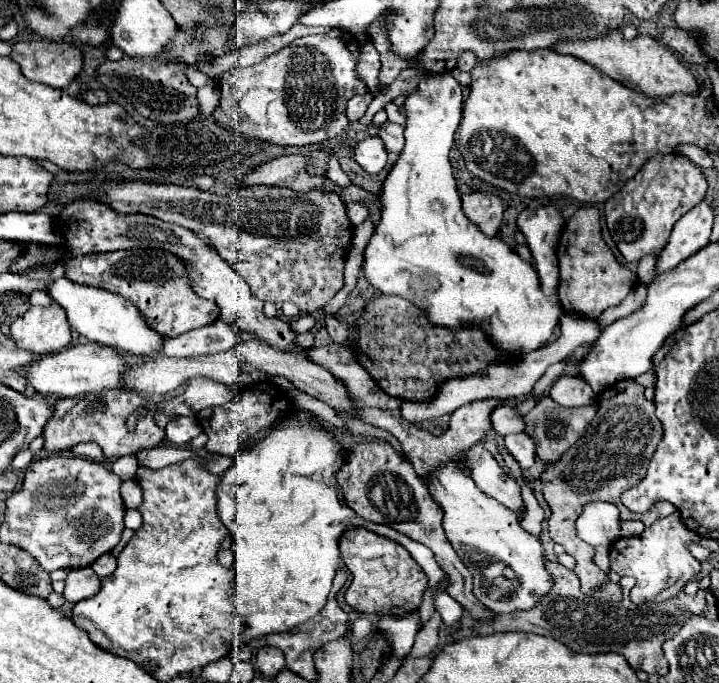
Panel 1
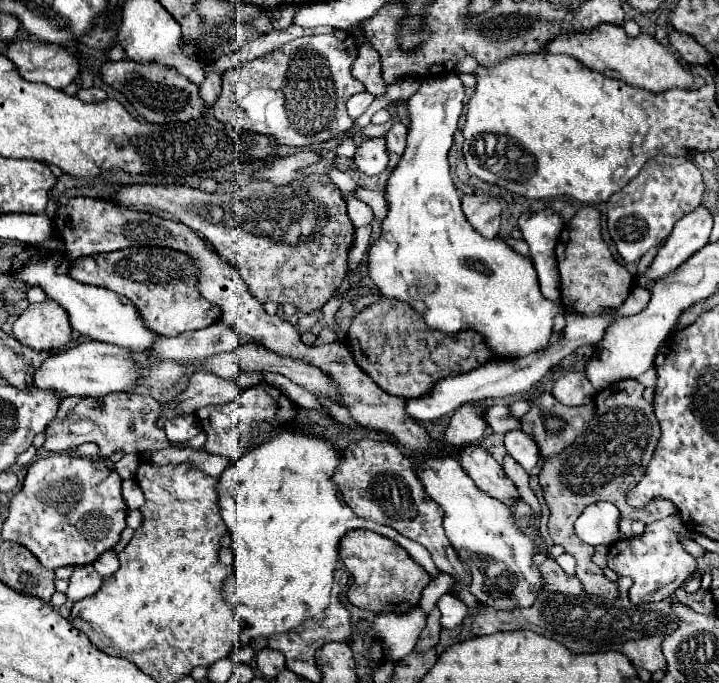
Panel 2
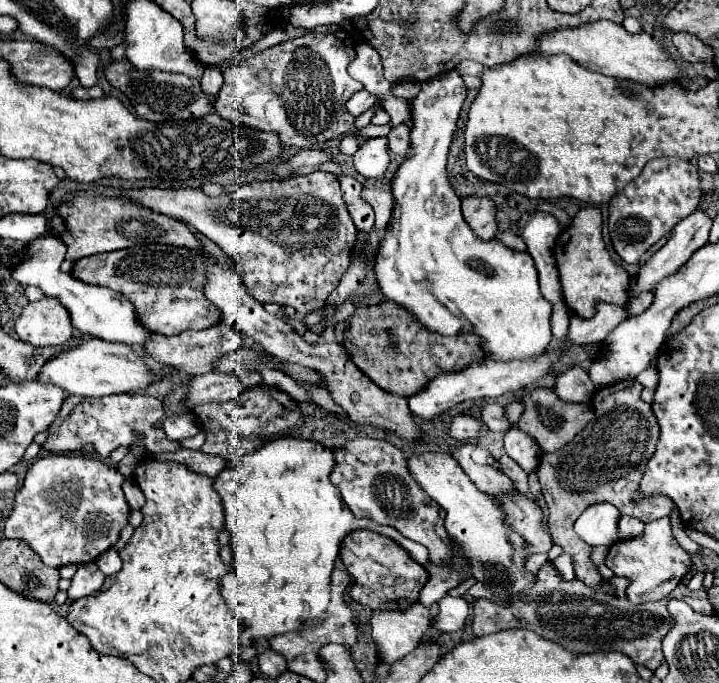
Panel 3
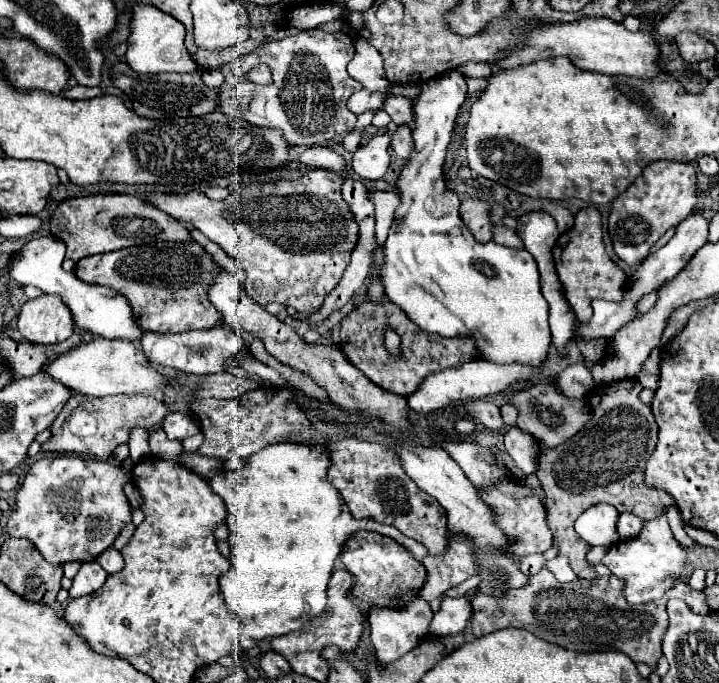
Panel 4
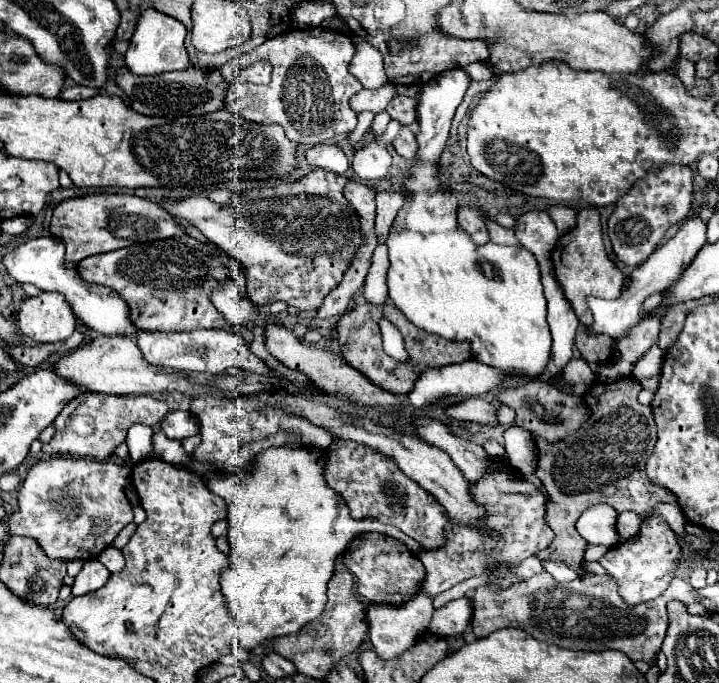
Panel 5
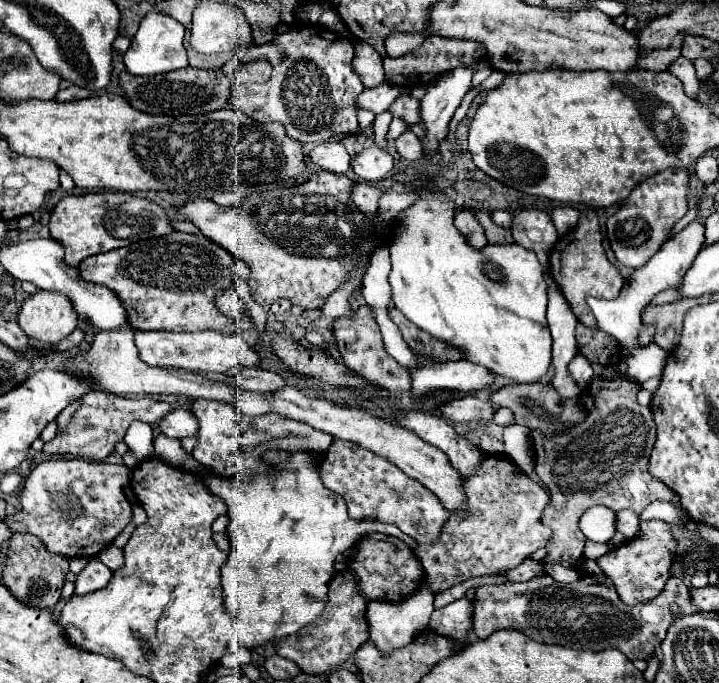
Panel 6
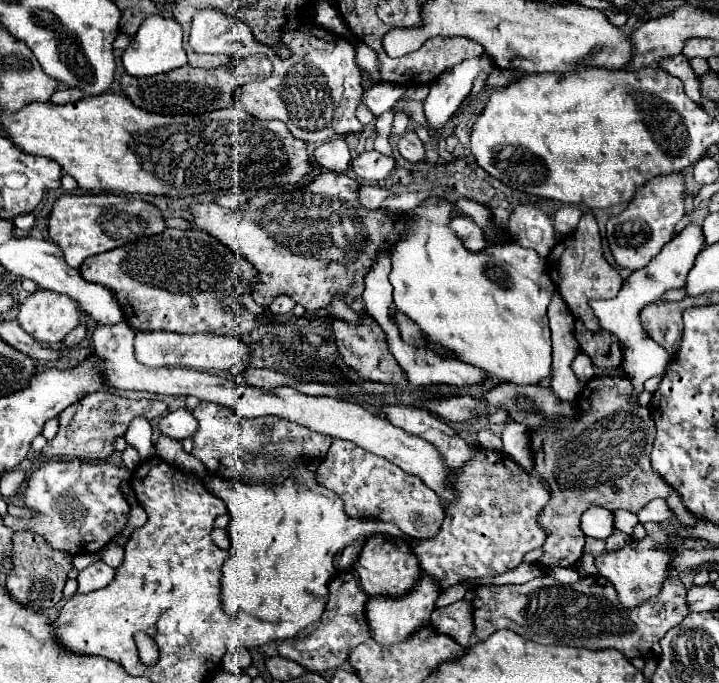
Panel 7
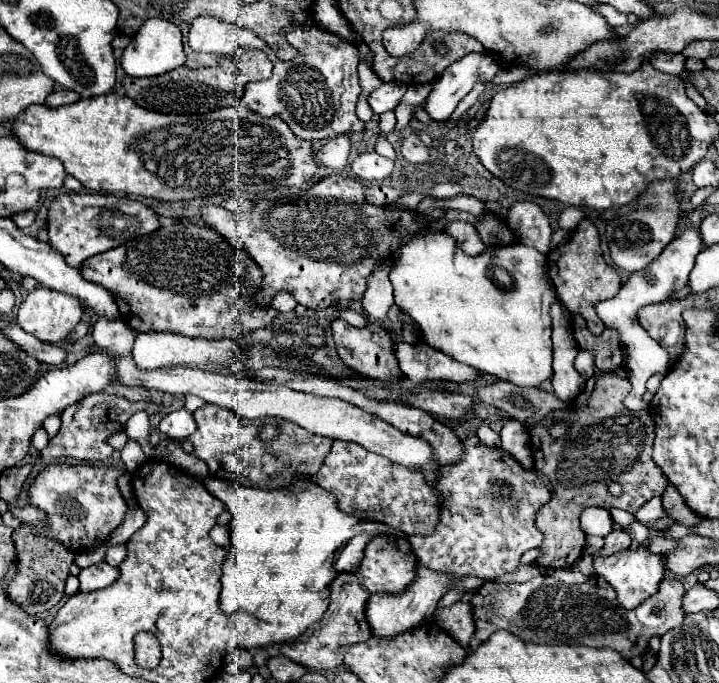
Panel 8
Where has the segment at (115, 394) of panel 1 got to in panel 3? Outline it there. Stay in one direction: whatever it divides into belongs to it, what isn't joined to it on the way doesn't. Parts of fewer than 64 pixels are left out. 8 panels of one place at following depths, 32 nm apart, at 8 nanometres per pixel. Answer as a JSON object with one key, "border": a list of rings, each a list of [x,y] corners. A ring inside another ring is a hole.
{"border":[[[114,394],[104,398],[86,398],[86,396],[68,396],[62,404],[58,418],[50,424],[48,440],[44,450],[64,454],[64,452],[82,452],[84,446],[92,446],[100,458],[108,458],[118,446],[132,444],[136,434],[142,434],[142,442],[150,454],[176,452],[180,442],[170,442],[156,426],[164,418],[164,404],[150,394]]]}

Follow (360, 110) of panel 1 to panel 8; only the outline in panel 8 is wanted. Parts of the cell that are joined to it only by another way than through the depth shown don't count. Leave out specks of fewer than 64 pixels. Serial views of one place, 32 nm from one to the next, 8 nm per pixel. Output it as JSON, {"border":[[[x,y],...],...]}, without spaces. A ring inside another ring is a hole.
{"border":[[[382,82],[380,88],[376,88],[370,96],[368,96],[368,104],[372,106],[372,110],[376,114],[382,114],[382,112],[388,112],[388,110],[394,110],[398,100],[404,96],[406,92],[406,86],[402,84],[392,84],[392,82]]]}

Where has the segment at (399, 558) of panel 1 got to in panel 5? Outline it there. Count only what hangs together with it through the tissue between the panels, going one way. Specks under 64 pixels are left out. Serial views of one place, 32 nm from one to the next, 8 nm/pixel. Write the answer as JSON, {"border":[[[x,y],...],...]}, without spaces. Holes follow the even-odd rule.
{"border":[[[380,532],[360,534],[344,554],[344,564],[356,576],[356,594],[368,604],[404,604],[420,592],[426,570],[422,562],[396,538]]]}

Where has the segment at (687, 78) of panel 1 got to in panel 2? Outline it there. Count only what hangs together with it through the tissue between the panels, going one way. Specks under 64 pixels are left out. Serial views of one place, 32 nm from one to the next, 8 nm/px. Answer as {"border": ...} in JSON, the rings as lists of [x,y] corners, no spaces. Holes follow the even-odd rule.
{"border":[[[604,24],[604,28],[596,28],[596,32],[568,32],[556,36],[556,40],[544,44],[544,54],[568,54],[574,56],[588,68],[596,72],[624,80],[634,86],[642,86],[650,92],[664,92],[670,88],[690,88],[692,76],[678,64],[676,56],[662,46],[650,34],[638,34],[630,38],[622,26]]]}

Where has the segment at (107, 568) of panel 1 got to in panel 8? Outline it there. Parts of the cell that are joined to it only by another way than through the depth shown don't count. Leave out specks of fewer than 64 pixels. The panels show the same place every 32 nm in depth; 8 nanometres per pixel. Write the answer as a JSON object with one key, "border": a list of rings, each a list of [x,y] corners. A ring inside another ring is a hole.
{"border":[[[118,544],[118,546],[112,546],[108,548],[106,552],[106,562],[108,564],[114,564],[114,566],[120,566],[126,558],[126,544]]]}

